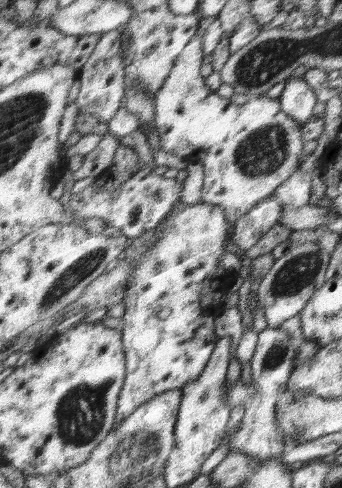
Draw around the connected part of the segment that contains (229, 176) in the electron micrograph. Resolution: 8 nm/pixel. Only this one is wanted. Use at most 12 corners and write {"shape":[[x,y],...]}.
{"shape":[[207,19],[156,95],[164,152],[205,165],[229,221],[302,164],[281,98],[204,87]]}

